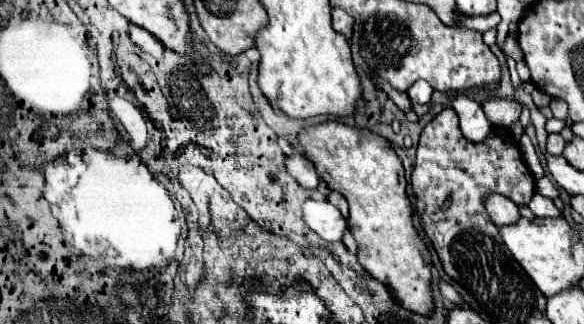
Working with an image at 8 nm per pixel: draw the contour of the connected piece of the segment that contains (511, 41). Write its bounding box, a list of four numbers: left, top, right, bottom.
[503,34,523,62]

